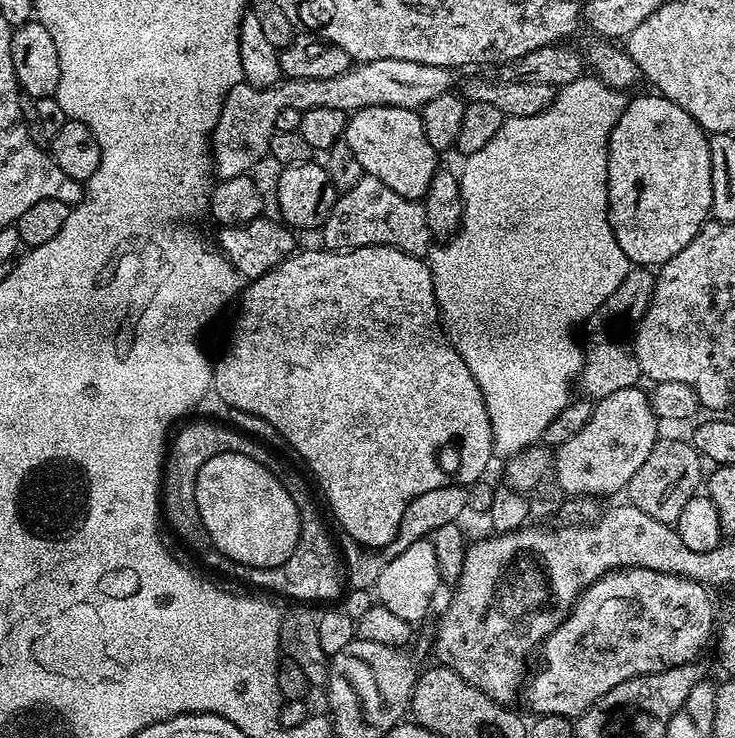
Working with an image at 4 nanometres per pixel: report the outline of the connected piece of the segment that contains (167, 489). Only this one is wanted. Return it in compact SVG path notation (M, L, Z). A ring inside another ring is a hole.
M196 420L193 424L186 425L175 436L176 433L167 445L166 459L162 469L160 486L162 516L170 525L172 532L178 528L180 528L180 534L184 532L180 540L185 545L189 544L190 547L197 548L204 558L210 557L214 551L212 539L208 537L206 530L200 532L200 528L196 528L196 516L192 516L192 472L202 470L202 462L214 458L214 454L244 452L250 458L262 462L262 466L269 468L280 479L282 486L286 486L290 498L294 498L294 506L298 506L300 533L298 534L296 549L290 554L291 560L300 560L300 556L308 556L308 560L328 560L328 564L332 564L332 572L336 572L336 567L342 564L342 560L333 537L328 537L328 532L324 529L324 520L320 517L315 502L312 501L312 492L308 489L307 482L304 481L305 473L303 471L300 473L294 465L279 460L266 445L259 444L258 441L251 440L250 437L243 436L242 433L235 432L234 429L227 428L224 424L215 424L212 420Z

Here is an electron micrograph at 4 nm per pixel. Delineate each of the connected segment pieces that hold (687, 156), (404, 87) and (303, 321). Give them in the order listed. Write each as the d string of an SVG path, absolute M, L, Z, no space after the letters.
M659 94L629 99L608 139L608 217L622 254L636 266L659 266L699 234L712 211L709 137L699 122Z
M382 58L381 60L366 60L349 68L346 74L338 78L284 78L273 88L255 88L241 82L226 94L216 129L210 137L212 141L212 163L214 172L220 180L245 175L244 160L260 160L268 156L270 138L276 131L276 119L282 110L293 108L300 113L314 106L327 106L333 110L342 110L349 114L362 110L366 106L398 106L419 110L430 98L438 98L438 94L446 94L457 87L457 73L446 66L426 66L422 62L406 62L398 58Z
M366 246L366 247L365 247L365 248L354 248L354 249L351 249L351 250L319 250L319 251L320 251L320 252L303 252L303 250L300 250L300 251L297 251L297 252L296 252L296 253L295 253L295 254L293 254L293 255L291 255L291 256L289 256L289 257L288 257L288 259L287 259L287 260L284 260L284 261L283 261L283 262L281 262L281 264L280 264L280 265L279 265L279 266L278 266L278 267L277 267L277 268L275 268L275 269L274 269L274 270L270 270L270 271L269 271L269 272L267 272L267 273L266 273L266 274L262 274L262 275L261 275L261 276L260 276L260 277L259 277L259 278L258 278L258 279L256 279L256 280L254 280L254 281L251 281L251 283L249 283L249 284L248 284L248 285L247 285L247 287L245 287L245 288L244 288L244 289L243 289L243 292L242 292L242 301L243 301L243 300L244 300L244 305L242 305L242 306L241 306L241 308L240 308L240 321L238 321L238 322L237 322L237 324L236 324L236 337L234 337L234 338L233 338L233 340L232 340L232 345L230 345L230 346L229 346L229 348L228 348L228 353L226 353L226 354L225 354L225 356L224 356L224 357L222 357L222 358L221 358L221 360L220 360L220 361L218 361L218 362L217 362L217 361L215 361L215 364L214 364L214 388L215 388L215 391L217 391L217 390L218 390L218 391L220 391L220 396L221 396L221 398L222 398L222 399L224 399L224 400L225 400L225 402L226 402L226 403L228 403L228 404L229 404L229 406L230 406L230 407L232 407L232 408L237 408L237 410L238 410L238 411L240 411L240 412L245 412L245 414L246 414L246 415L248 415L248 416L257 416L257 418L258 418L258 419L260 419L260 420L265 420L265 422L266 422L266 423L268 423L268 424L269 424L269 426L270 426L270 427L272 427L272 428L273 428L273 430L274 430L274 431L276 431L276 432L277 432L277 434L278 434L278 435L280 435L280 436L281 436L281 438L282 438L282 439L284 439L284 440L285 440L285 442L286 442L286 443L288 443L288 444L289 444L289 446L290 446L290 447L292 447L292 448L293 448L293 450L294 450L294 451L296 451L296 452L297 452L297 454L298 454L298 455L300 455L300 456L301 456L301 458L302 458L302 459L304 459L304 460L305 460L305 462L306 462L306 463L308 463L308 468L309 468L309 469L308 469L308 468L307 468L307 471L308 471L308 472L309 472L309 473L311 473L311 472L310 472L310 471L312 471L312 472L313 472L313 474L314 474L314 475L316 475L316 480L317 480L317 482L318 482L318 483L320 483L320 488L321 488L321 490L322 490L322 491L324 491L324 496L325 496L325 498L326 498L326 499L328 499L328 504L329 504L329 506L330 506L330 507L332 507L332 516L333 516L333 518L334 518L334 519L336 519L336 520L337 520L337 522L338 522L338 523L340 523L340 526L338 526L338 528L339 528L339 531L340 531L340 532L345 532L345 533L346 533L346 534L348 534L348 535L349 535L349 536L350 536L350 537L351 537L351 538L354 538L354 539L356 539L356 540L357 540L357 542L358 542L358 543L359 543L359 544L363 544L363 545L364 545L364 547L365 547L365 548L367 548L367 549L369 549L369 550L375 550L375 549L377 549L377 548L381 548L381 547L382 547L382 546L386 546L386 545L387 545L387 544L388 544L388 543L390 543L390 542L391 542L391 541L392 541L392 540L393 540L393 538L394 538L394 537L395 537L395 536L396 536L396 535L397 535L397 534L398 534L398 530L399 530L399 529L400 529L400 523L401 523L401 522L402 522L402 514L406 514L406 506L410 506L410 502L411 502L411 501L412 501L412 500L413 500L413 499L414 499L414 498L418 498L418 494L426 494L426 490L438 490L438 486L446 486L446 485L447 485L447 484L455 484L455 483L457 483L457 482L465 482L465 481L464 481L464 480L468 480L468 481L467 481L467 482L475 482L475 481L477 481L477 480L479 480L479 479L481 479L481 477L483 477L483 476L484 476L484 475L485 475L485 473L487 473L487 472L484 472L484 471L486 471L486 470L487 470L487 468L488 468L488 463L490 463L490 462L491 462L491 460L494 460L494 449L493 449L493 446L492 446L492 427L491 427L491 426L490 426L490 416L489 416L489 415L488 415L488 414L486 414L486 402L485 402L485 401L484 401L484 399L483 399L483 398L482 398L482 390L481 390L481 389L480 389L480 387L479 387L479 386L478 386L478 382L474 382L474 374L470 374L470 366L466 366L466 362L462 362L462 354L458 354L458 350L457 350L457 349L456 349L456 347L455 347L455 346L454 346L454 345L452 345L452 343L451 343L451 342L450 342L450 341L449 341L449 340L448 340L448 337L447 337L447 335L446 335L446 333L445 333L445 330L444 330L444 326L443 326L443 323L442 323L442 321L441 321L441 318L440 318L440 307L439 307L439 306L437 306L437 304L436 304L436 295L435 295L435 294L434 294L434 282L433 282L433 281L432 281L432 271L431 271L431 270L429 270L429 268L428 268L428 265L427 265L427 263L425 263L425 261L424 261L424 260L423 260L423 259L421 259L421 257L418 257L418 256L411 256L411 255L410 255L410 254L406 254L406 253L405 253L405 252L403 252L403 251L402 251L402 250L398 250L398 249L397 249L397 248L391 248L391 247L390 247L390 246Z

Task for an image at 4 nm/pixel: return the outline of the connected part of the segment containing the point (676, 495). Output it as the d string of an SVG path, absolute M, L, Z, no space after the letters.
M661 439L654 450L650 450L650 458L642 462L638 474L630 478L626 489L627 503L650 514L650 518L658 518L658 522L675 525L678 514L682 514L682 506L686 506L686 502L690 502L690 498L697 495L701 487L700 464L702 465L700 453L687 439Z

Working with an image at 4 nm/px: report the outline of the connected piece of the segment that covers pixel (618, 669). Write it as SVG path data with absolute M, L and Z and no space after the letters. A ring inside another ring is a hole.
M649 568L608 572L595 580L542 645L544 665L526 684L533 713L575 718L630 678L693 663L714 636L708 592L698 582Z

